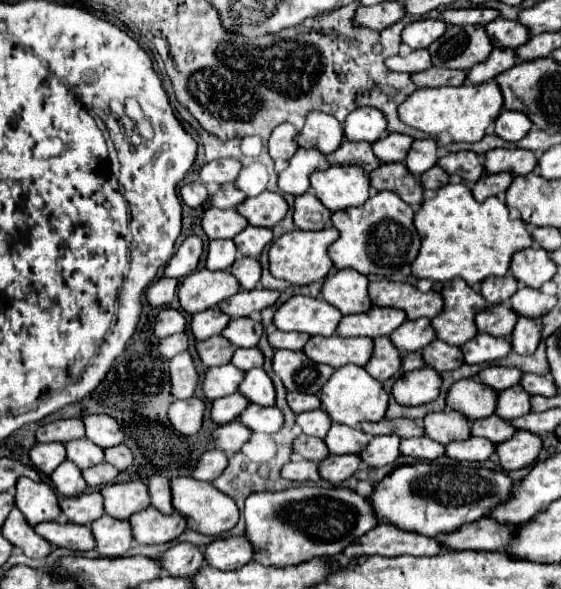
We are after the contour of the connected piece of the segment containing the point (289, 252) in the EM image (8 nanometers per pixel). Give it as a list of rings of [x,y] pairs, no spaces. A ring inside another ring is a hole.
[[[325,227],[321,231],[291,231],[271,243],[269,249],[269,269],[273,277],[285,279],[293,285],[309,285],[313,281],[325,279],[329,271],[333,269],[333,261],[327,253],[329,245],[339,237],[339,231],[335,227]]]

